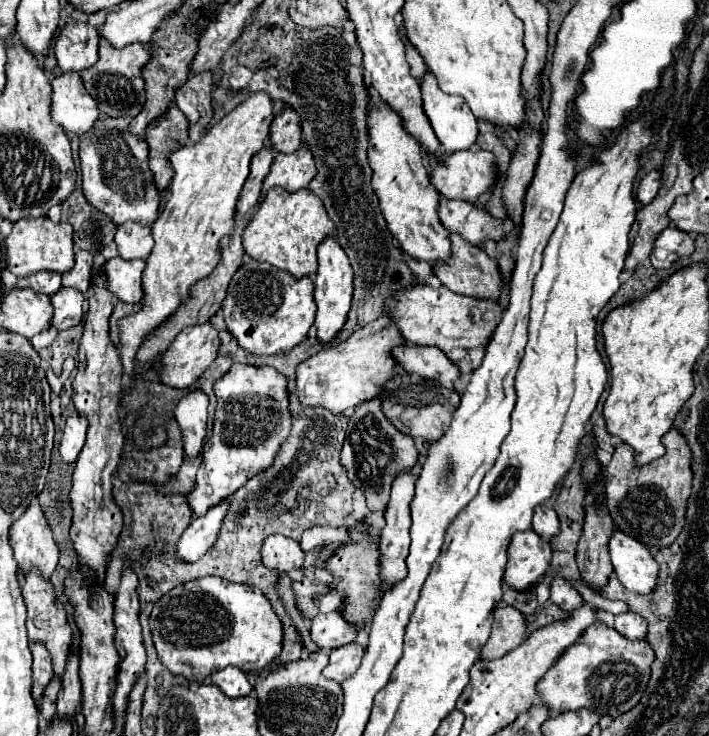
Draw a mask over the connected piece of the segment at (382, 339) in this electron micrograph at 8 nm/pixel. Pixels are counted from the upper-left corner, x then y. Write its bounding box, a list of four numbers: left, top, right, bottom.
[296,316,404,414]

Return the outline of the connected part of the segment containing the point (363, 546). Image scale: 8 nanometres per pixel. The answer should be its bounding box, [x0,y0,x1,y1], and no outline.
[328,522,382,630]

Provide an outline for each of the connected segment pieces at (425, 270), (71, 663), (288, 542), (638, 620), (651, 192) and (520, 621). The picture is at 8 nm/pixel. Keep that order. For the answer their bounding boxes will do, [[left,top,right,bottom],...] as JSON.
[[404,254,432,282],[58,650,80,718],[260,534,304,572],[614,612,646,638],[636,170,660,204],[480,606,528,660]]

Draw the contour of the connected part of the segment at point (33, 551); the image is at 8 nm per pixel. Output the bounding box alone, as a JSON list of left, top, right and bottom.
[10,500,58,576]

